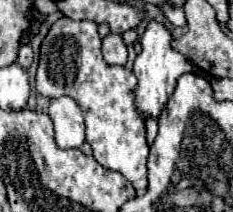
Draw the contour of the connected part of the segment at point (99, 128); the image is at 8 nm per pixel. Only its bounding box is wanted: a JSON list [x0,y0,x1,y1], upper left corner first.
[35,16,149,196]

